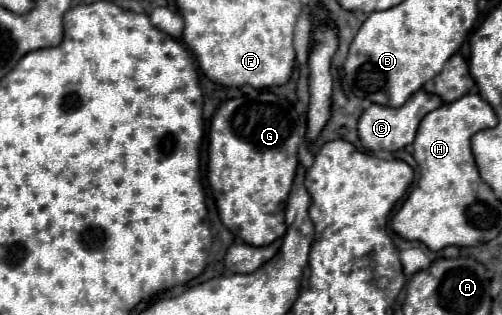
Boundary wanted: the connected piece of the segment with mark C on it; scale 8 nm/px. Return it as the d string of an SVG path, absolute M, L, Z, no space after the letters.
M424 89L416 91L402 107L398 109L392 109L392 107L382 107L382 105L370 105L360 121L358 121L358 135L360 135L360 141L364 143L366 149L370 151L378 151L378 149L388 149L388 151L400 151L404 149L406 145L410 145L416 137L416 131L418 131L418 125L422 121L422 117L426 113L430 113L432 109L440 107L442 105L442 99L438 95L432 95L432 93L426 93Z

